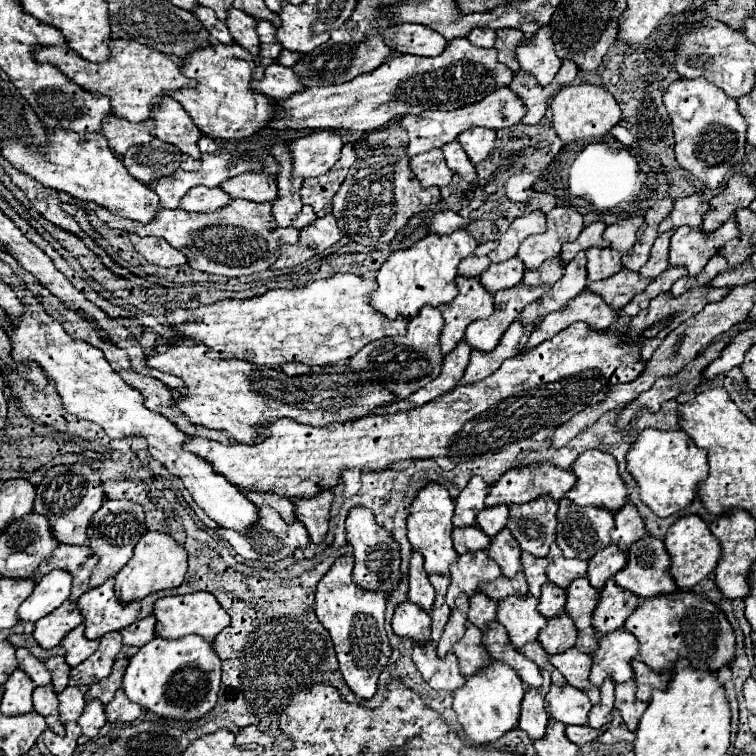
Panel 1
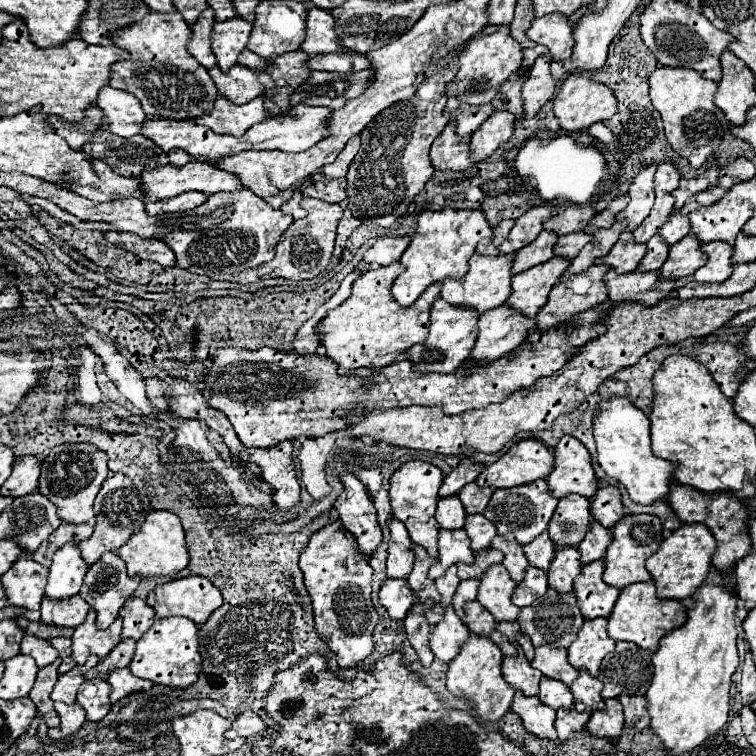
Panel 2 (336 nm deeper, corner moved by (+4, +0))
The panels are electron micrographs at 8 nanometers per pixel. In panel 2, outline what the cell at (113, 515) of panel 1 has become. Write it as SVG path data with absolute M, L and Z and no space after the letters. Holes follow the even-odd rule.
M112 473L104 481L104 485L102 485L98 497L96 497L96 503L94 503L94 513L96 513L94 535L90 539L86 539L86 541L80 543L84 561L88 565L92 565L92 563L96 563L100 559L102 553L106 553L106 551L118 551L130 539L130 535L140 529L140 525L144 523L144 517L148 515L148 511L150 511L148 495L142 493L142 491L138 491L134 487L134 483L126 475Z

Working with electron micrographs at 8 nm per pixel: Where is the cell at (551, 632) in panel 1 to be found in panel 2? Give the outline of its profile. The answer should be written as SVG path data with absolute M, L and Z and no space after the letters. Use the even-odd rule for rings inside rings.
M548 589L544 597L536 599L536 603L532 603L530 607L524 607L520 611L518 623L520 623L522 633L526 633L532 639L534 647L546 645L546 643L552 643L552 645L558 645L558 647L570 647L570 643L576 639L576 633L580 631L580 627L584 623L584 617L578 609L574 593L560 595L558 591Z

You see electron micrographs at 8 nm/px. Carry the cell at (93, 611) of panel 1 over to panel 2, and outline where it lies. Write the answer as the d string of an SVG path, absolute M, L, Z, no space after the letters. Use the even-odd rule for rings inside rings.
M104 553L94 565L88 567L80 595L96 609L96 625L106 629L118 617L124 601L136 591L140 577L128 577L124 561L118 553Z

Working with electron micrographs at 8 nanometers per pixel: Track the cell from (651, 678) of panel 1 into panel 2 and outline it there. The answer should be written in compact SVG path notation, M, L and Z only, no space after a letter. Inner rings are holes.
M616 643L616 649L604 657L598 679L604 683L602 697L644 695L652 679L650 651L634 643Z

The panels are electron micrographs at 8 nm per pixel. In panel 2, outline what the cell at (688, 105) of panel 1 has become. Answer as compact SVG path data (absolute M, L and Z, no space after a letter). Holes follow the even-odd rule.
M658 67L650 73L650 99L656 111L662 115L664 131L670 147L688 159L688 163L698 169L710 159L720 143L720 139L728 133L730 123L724 113L714 105L716 83L704 79L698 71L686 67Z

